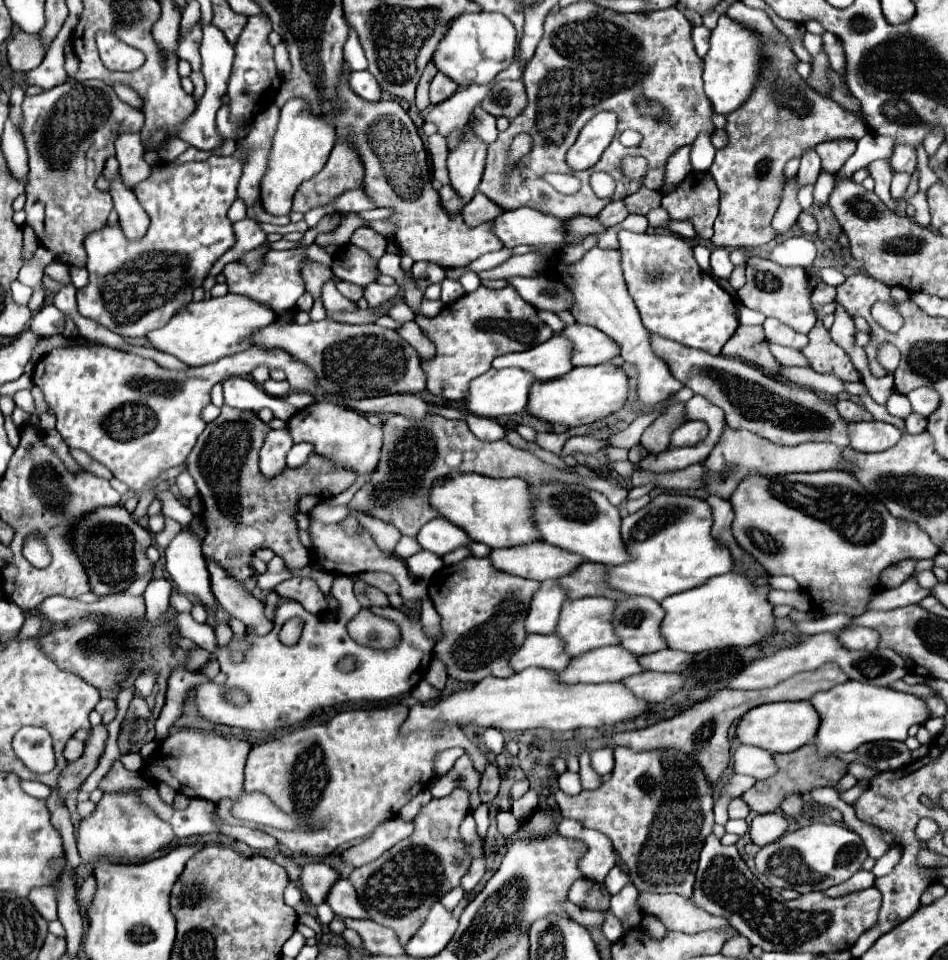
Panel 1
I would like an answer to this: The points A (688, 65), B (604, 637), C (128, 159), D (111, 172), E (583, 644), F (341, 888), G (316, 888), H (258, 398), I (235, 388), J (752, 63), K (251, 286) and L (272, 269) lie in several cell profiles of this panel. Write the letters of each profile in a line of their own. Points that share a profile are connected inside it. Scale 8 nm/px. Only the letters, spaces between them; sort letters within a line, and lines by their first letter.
A
B E
C
D
F
G
H I
J
K L

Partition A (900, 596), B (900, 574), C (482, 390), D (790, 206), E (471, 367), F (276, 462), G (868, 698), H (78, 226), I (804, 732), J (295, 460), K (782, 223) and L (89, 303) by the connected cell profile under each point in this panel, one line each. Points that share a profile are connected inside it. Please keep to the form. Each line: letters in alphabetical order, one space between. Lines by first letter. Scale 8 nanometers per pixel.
A
B
C
D K
E
F
G
H
I
J
L

